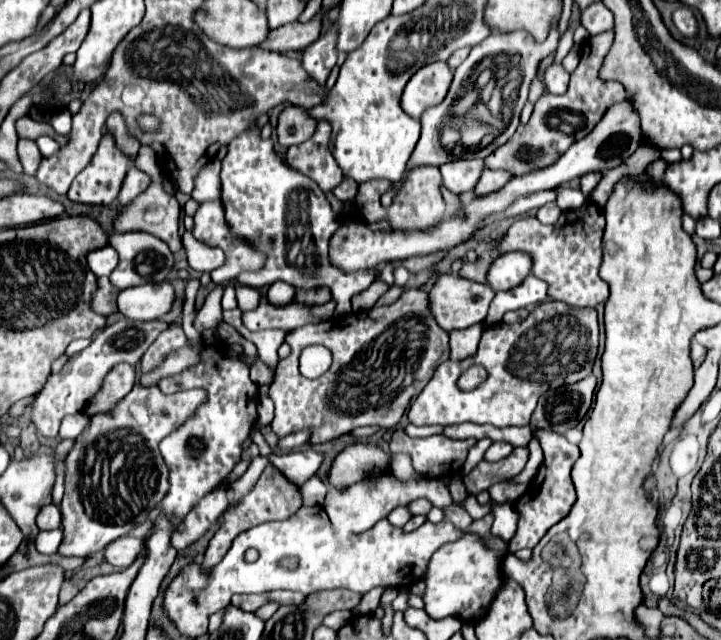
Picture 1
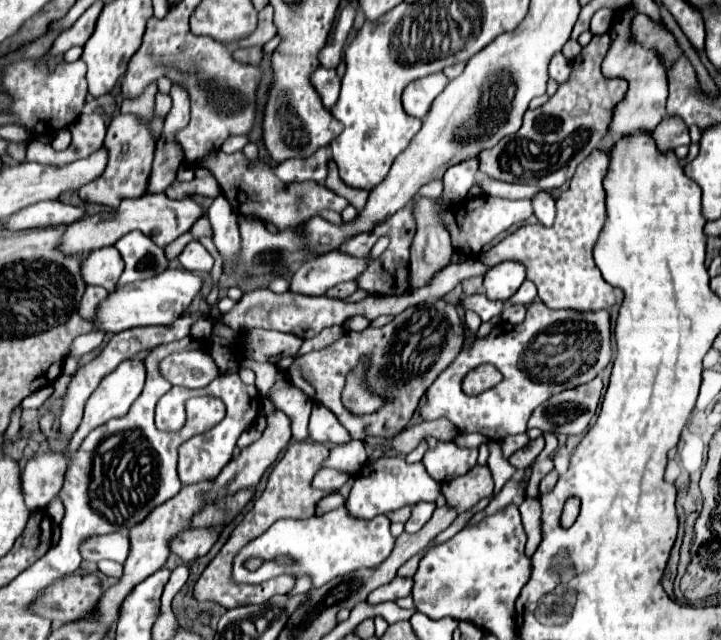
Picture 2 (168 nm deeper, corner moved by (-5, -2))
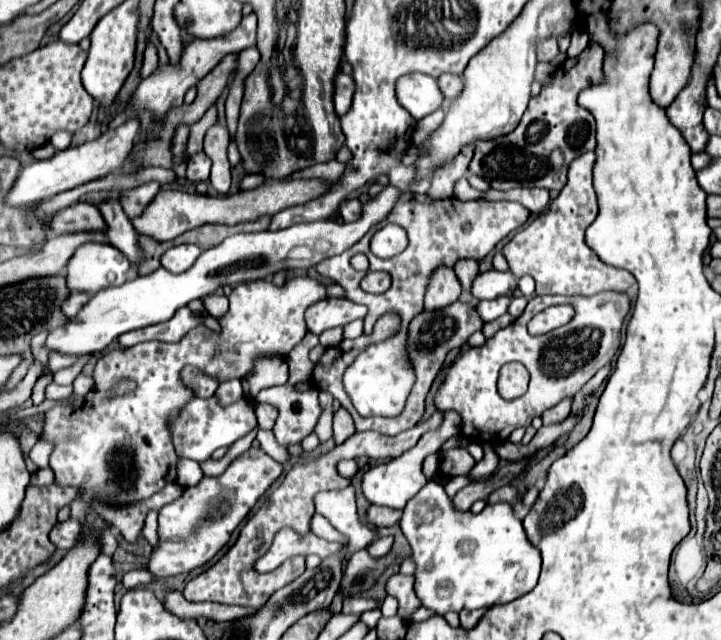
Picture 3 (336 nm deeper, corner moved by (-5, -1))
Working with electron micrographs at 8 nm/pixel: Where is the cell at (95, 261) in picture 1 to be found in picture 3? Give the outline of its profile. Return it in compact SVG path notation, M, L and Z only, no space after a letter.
M85 242L67 264L67 288L71 292L95 294L107 286L129 280L131 264L107 242Z

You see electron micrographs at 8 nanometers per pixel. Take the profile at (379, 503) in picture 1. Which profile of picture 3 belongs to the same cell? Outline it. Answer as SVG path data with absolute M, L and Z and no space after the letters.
M441 412L443 414L443 422L439 428L431 430L431 432L425 432L421 436L421 440L417 442L415 448L407 450L405 454L401 454L399 458L393 458L393 460L387 460L387 462L379 462L375 466L371 466L365 476L363 476L363 494L365 498L371 502L371 504L377 504L377 506L389 506L389 508L395 508L395 510L403 510L407 500L411 500L425 484L427 484L427 478L423 476L421 472L421 464L425 460L425 456L429 452L439 452L441 450L441 442L447 442L453 436L459 434L459 414L455 412Z

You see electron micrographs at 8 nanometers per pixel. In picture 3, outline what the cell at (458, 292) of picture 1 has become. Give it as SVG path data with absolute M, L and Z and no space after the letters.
M499 296L499 298L489 300L489 302L483 300L483 302L479 302L477 312L481 314L481 318L483 318L485 322L491 322L491 320L495 320L495 318L499 318L499 316L503 316L503 314L507 312L509 302L511 302L509 296Z

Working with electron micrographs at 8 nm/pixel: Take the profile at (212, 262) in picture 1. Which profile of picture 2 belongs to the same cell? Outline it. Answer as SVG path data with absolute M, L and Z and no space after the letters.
M199 241L187 243L187 247L185 247L183 253L179 255L179 261L181 261L181 265L183 265L187 271L201 273L201 275L211 273L213 263L215 263L213 255L211 255Z

